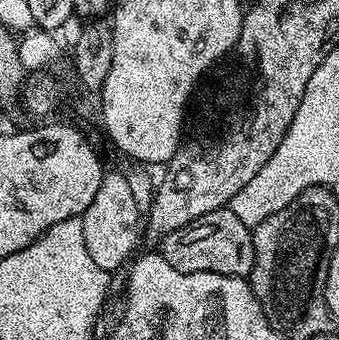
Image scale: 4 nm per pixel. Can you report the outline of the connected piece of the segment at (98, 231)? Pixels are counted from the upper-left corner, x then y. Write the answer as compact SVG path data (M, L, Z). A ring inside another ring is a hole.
M107 170L94 195L94 202L80 218L86 249L94 263L109 273L117 272L124 263L126 265L136 245L138 229L142 227L142 209L140 213L134 189L127 177L118 171Z

